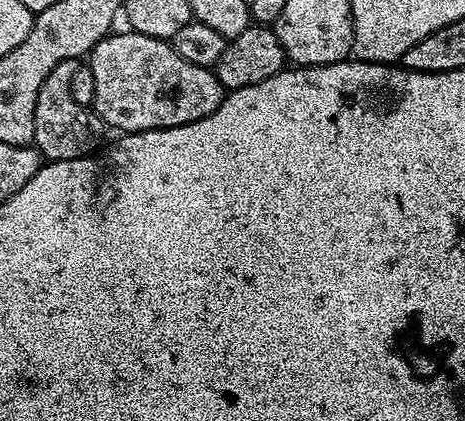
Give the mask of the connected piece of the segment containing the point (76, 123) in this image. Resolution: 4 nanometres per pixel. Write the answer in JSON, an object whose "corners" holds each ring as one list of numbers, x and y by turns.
{"corners":[[76,59,59,61,59,65,51,69,47,81,43,81,43,89,39,89,39,101,35,101,35,133,32,146,49,161,84,159,92,156,102,146,101,119,95,113,87,113,86,108,81,107,75,97,71,97,71,80,78,66]]}

